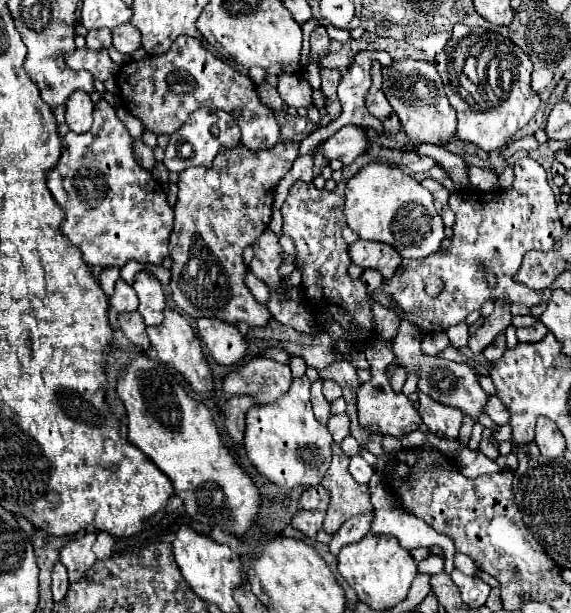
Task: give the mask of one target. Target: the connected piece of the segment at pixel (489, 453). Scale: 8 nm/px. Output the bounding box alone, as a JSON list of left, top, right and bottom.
[479,428,499,460]

